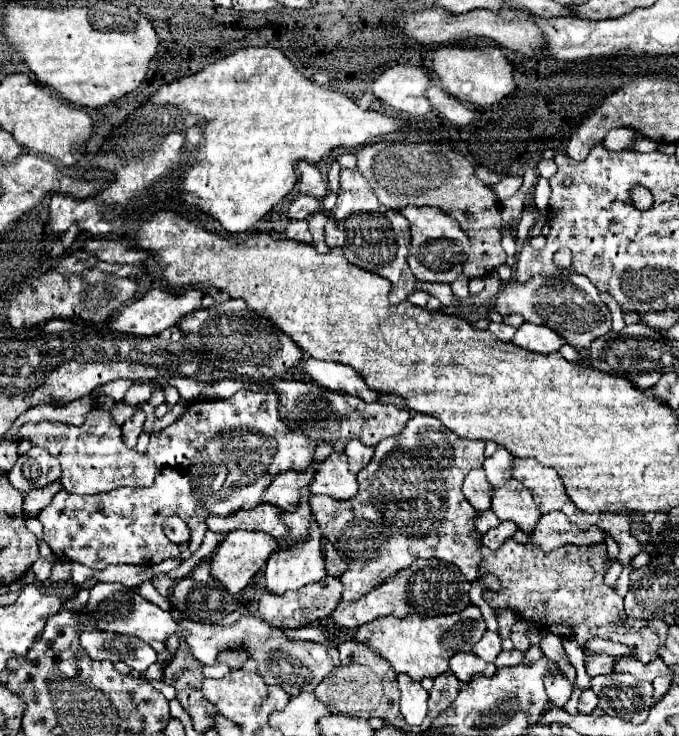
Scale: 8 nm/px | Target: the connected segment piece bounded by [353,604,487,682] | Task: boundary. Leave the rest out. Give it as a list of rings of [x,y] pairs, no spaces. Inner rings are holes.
[[[473,604],[465,608],[465,612],[449,614],[449,616],[435,616],[423,618],[419,614],[411,614],[403,620],[387,616],[377,618],[369,624],[363,624],[353,634],[353,640],[371,646],[383,660],[387,660],[397,674],[407,674],[413,680],[435,678],[449,668],[449,658],[457,652],[469,652],[471,646],[481,640],[487,626],[481,616],[481,610]]]

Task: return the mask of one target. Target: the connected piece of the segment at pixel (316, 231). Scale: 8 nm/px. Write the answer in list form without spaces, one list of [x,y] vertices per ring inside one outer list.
[[[315,212],[313,216],[309,216],[309,232],[311,232],[311,236],[313,236],[313,246],[319,250],[319,252],[327,252],[329,248],[325,246],[325,242],[323,242],[323,226],[325,226],[325,222],[327,222],[327,216],[325,216],[325,212]]]

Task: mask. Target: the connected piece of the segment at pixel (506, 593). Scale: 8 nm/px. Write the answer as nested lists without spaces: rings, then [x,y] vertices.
[[[509,538],[499,550],[483,546],[481,554],[481,576],[493,574],[501,582],[497,592],[483,590],[483,598],[491,608],[509,608],[519,618],[533,622],[543,632],[553,632],[559,638],[573,636],[579,646],[585,646],[591,638],[603,638],[633,648],[633,656],[645,664],[657,658],[657,634],[647,628],[647,620],[625,616],[623,598],[617,596],[617,592],[603,580],[613,562],[607,556],[605,544],[565,544],[551,552],[529,552],[523,544]]]

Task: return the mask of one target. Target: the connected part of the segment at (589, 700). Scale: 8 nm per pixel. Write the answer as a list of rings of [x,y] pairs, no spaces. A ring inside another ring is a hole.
[[[585,690],[579,698],[579,712],[581,714],[591,714],[597,708],[597,696],[593,690]]]

